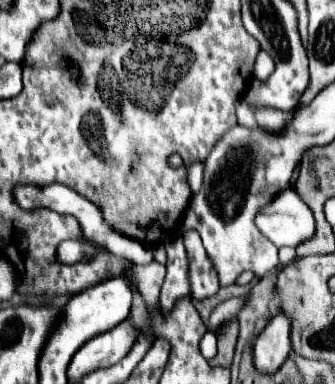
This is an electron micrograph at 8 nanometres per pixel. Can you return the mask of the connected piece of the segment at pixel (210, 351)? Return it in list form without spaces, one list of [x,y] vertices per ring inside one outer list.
[[[205,333],[205,337],[201,339],[201,353],[205,359],[215,357],[217,353],[217,337],[213,337],[213,333]]]

